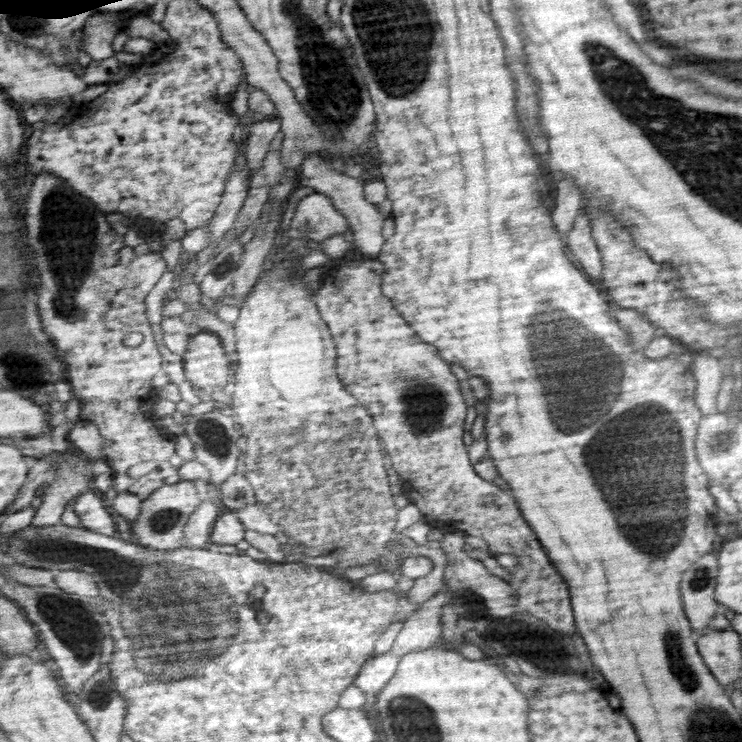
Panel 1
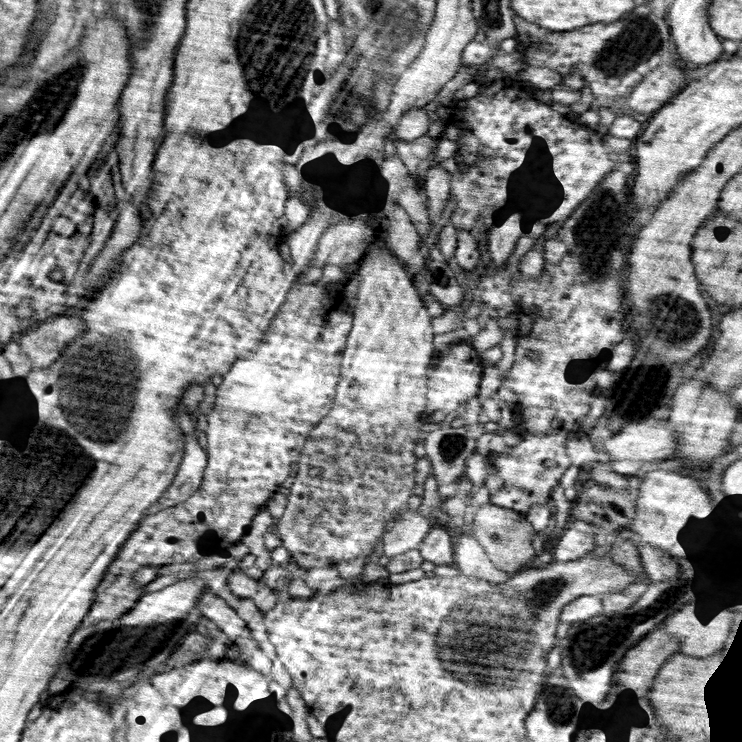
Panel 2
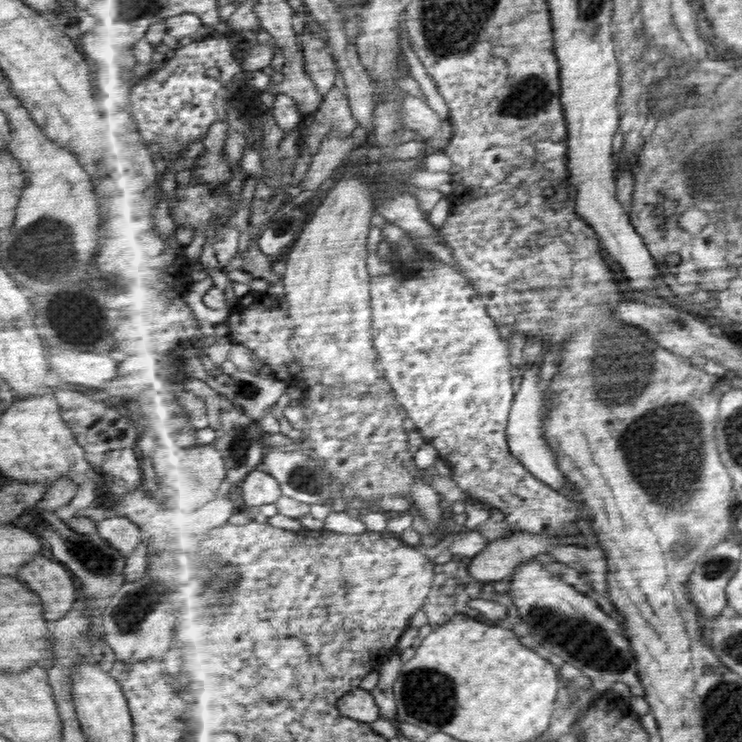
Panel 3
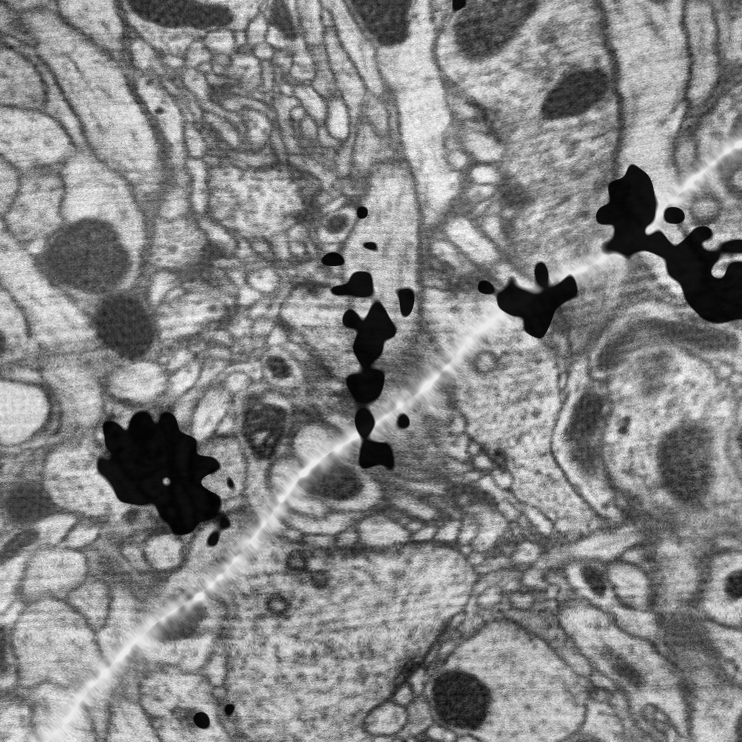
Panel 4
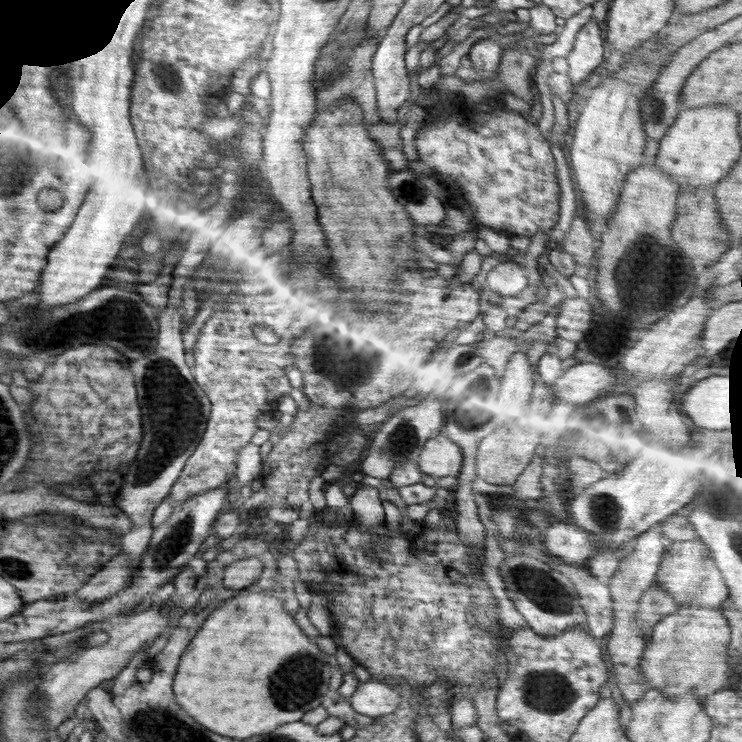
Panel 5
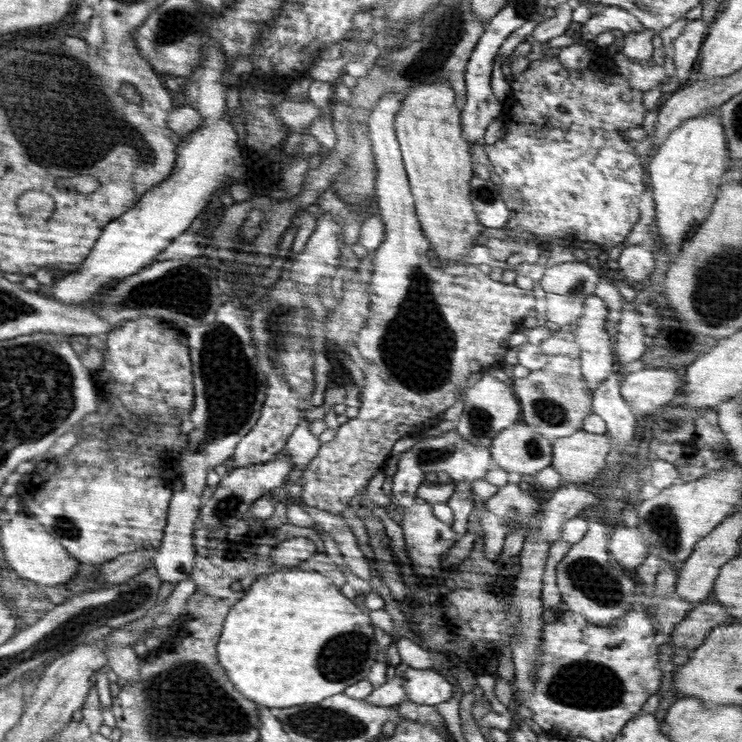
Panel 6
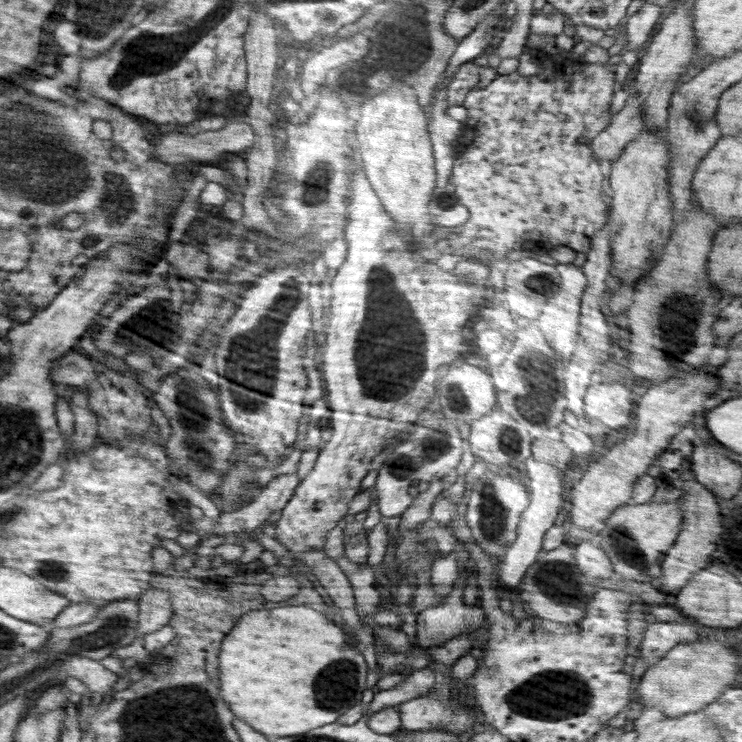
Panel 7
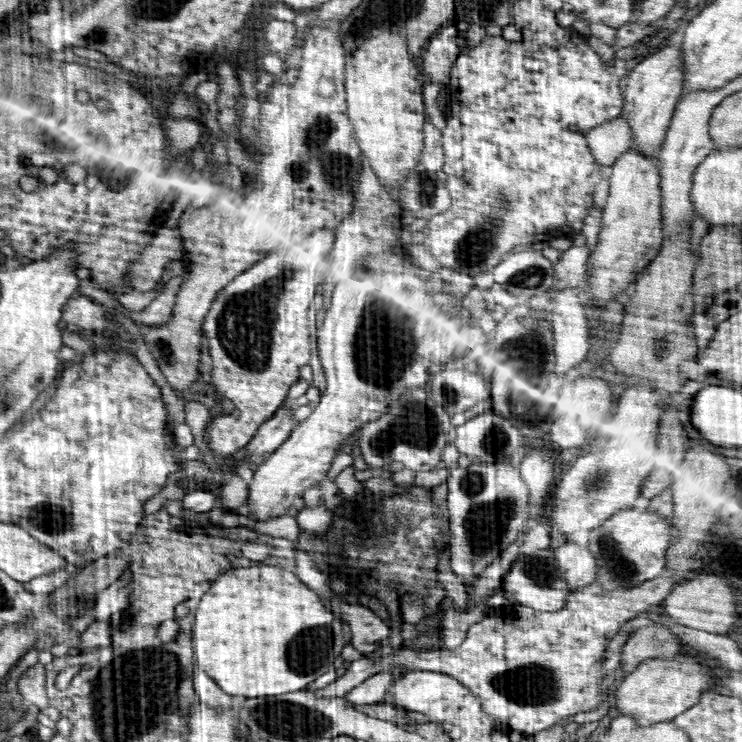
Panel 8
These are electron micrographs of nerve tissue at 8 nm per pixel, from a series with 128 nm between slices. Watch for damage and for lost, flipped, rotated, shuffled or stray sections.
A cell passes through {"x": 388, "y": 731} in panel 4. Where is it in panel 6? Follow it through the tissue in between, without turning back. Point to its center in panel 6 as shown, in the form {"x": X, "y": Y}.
{"x": 429, "y": 687}

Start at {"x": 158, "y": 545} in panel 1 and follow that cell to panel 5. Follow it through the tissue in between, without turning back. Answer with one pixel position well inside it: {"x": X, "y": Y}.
{"x": 503, "y": 456}

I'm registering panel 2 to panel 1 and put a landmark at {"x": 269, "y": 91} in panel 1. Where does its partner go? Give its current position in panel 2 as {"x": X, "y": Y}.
{"x": 400, "y": 115}

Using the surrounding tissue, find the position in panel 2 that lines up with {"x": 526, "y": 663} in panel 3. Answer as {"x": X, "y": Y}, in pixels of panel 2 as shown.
{"x": 162, "y": 689}

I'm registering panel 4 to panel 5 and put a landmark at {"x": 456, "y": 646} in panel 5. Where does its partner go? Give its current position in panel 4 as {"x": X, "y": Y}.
{"x": 289, "y": 680}

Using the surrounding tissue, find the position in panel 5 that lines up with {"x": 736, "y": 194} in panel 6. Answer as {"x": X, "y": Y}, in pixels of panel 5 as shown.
{"x": 651, "y": 195}

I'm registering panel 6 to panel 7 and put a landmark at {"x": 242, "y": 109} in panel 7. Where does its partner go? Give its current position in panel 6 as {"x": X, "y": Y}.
{"x": 283, "y": 86}

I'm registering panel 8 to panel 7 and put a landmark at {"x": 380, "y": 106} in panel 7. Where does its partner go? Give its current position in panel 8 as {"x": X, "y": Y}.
{"x": 370, "y": 70}

